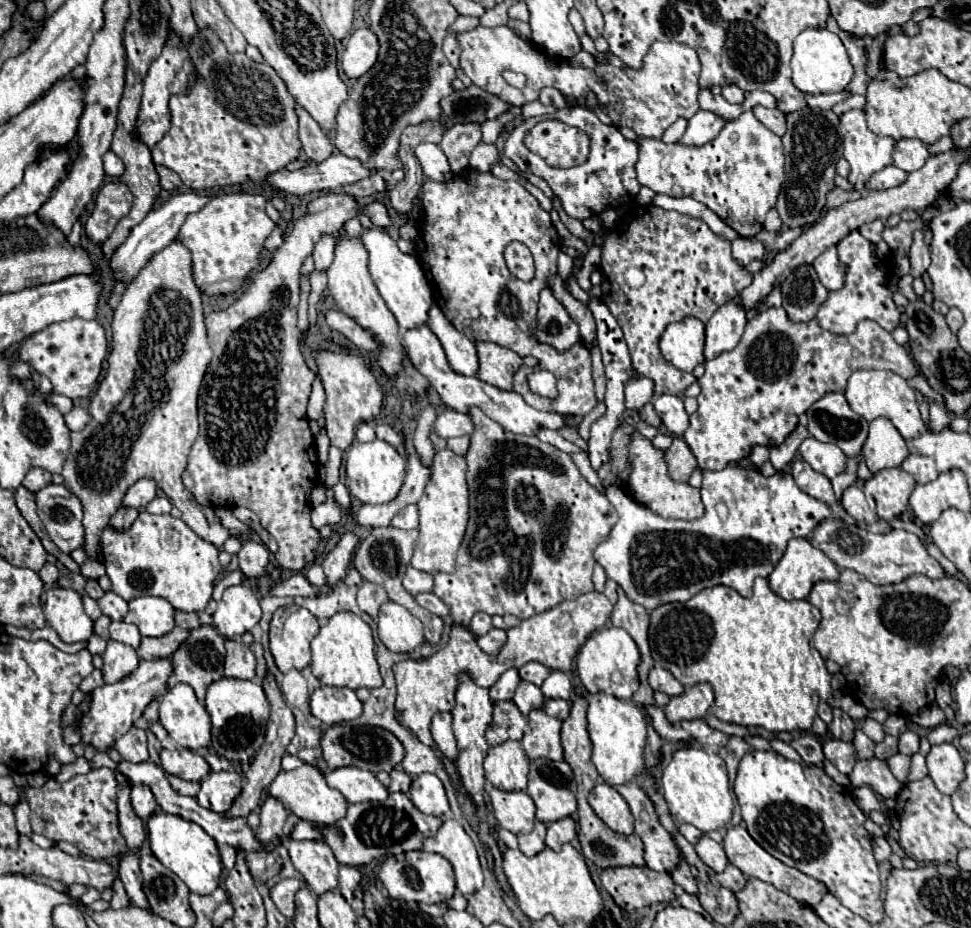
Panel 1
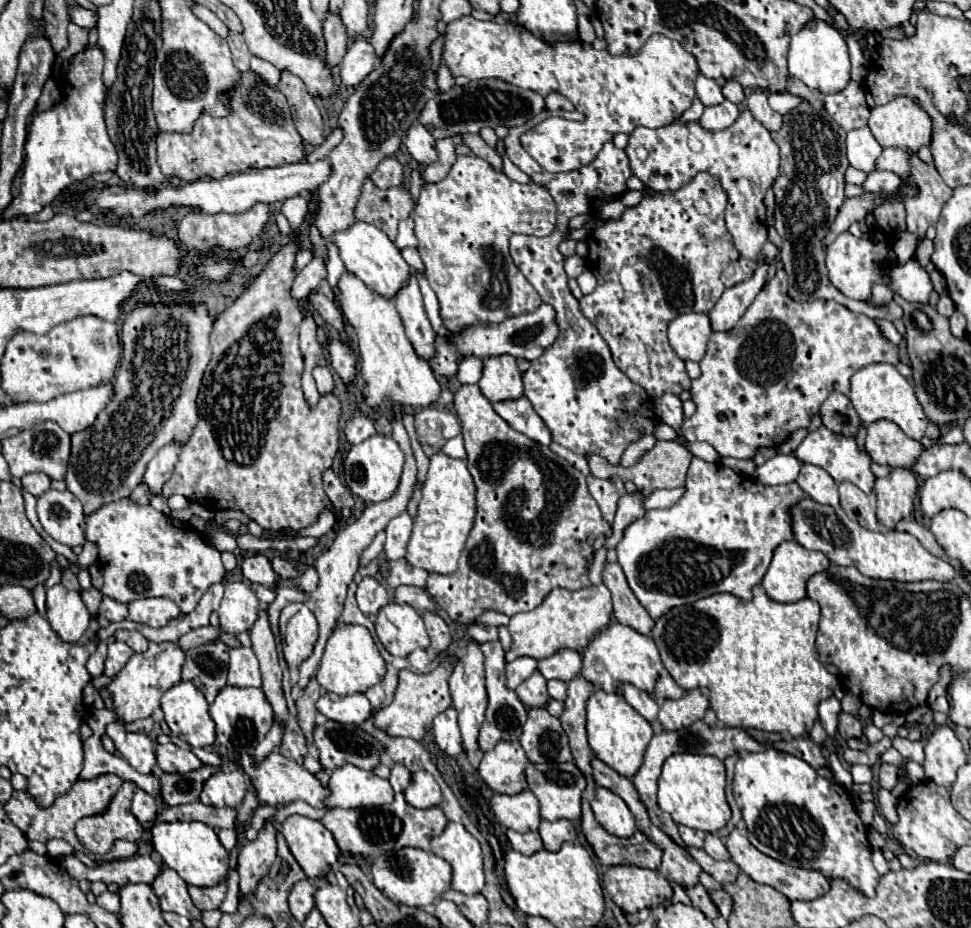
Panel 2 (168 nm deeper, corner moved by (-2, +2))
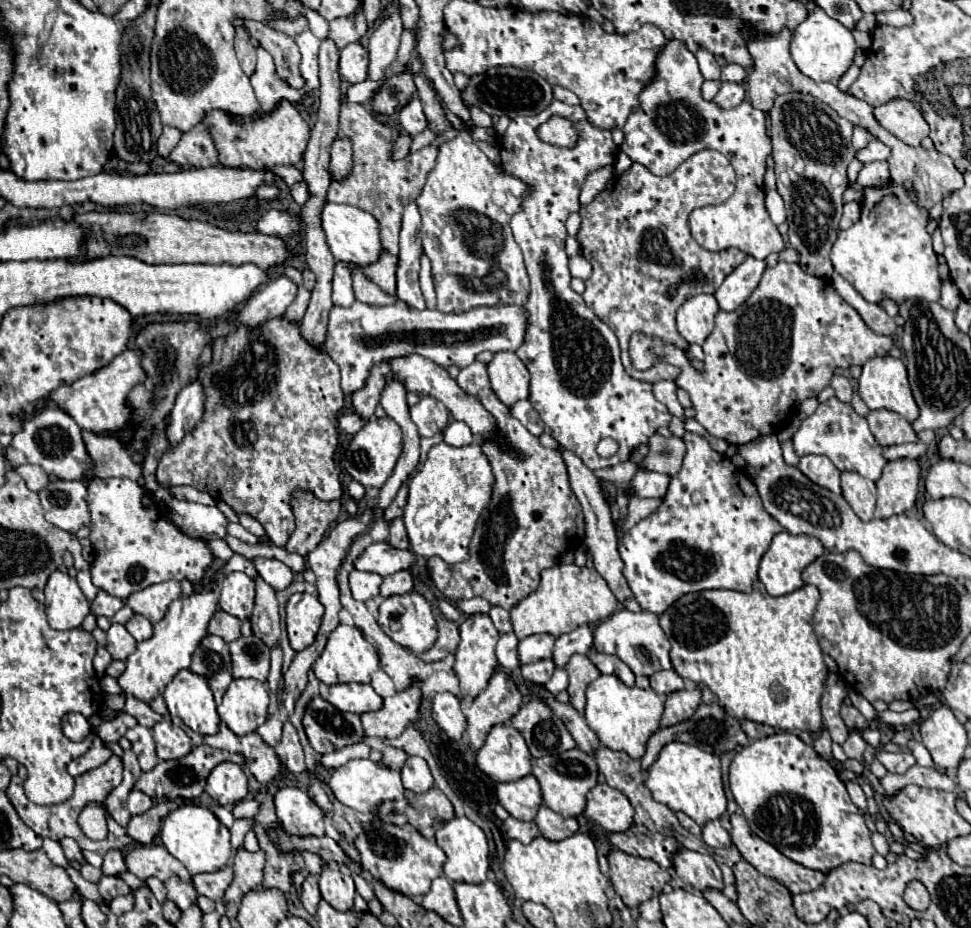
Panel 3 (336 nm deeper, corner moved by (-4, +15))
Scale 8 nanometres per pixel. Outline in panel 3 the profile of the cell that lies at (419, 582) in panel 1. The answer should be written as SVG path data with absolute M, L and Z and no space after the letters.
M373 543L355 559L353 567L359 571L371 571L385 577L389 573L403 571L413 563L413 553L405 549L393 549L389 543Z

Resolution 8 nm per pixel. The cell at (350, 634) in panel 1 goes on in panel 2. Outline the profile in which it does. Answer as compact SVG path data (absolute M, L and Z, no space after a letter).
M345 624L344 626L337 626L333 630L333 634L327 640L327 646L325 646L323 658L319 662L317 674L315 674L317 682L325 690L341 694L341 696L365 692L365 696L369 698L369 702L373 706L379 706L385 698L383 688L379 686L383 676L385 676L385 660L381 658L379 650L377 650L377 644L373 640L373 636L369 634L369 630L365 626L359 626L359 624Z

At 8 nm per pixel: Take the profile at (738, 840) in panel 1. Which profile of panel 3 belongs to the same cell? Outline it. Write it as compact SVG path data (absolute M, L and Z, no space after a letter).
M733 813L733 815L731 815L731 825L733 825L733 829L731 829L731 841L733 841L733 845L739 849L739 853L743 855L743 859L749 861L761 875L771 877L771 879L783 883L793 895L797 895L797 893L807 893L807 891L815 891L815 889L819 889L819 887L823 885L823 881L825 881L825 875L823 875L823 873L817 873L817 871L813 871L813 869L805 869L803 865L797 865L795 861L789 861L789 859L787 859L783 853L779 853L773 845L769 845L767 841L759 839L757 835L753 835L751 829L747 827L747 821L745 821L743 815Z

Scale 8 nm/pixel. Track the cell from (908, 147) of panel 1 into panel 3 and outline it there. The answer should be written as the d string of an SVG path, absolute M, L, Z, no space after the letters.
M869 141L867 147L859 149L855 159L859 159L861 163L871 163L871 161L877 161L877 159L887 159L889 157L889 149L885 149L885 145L881 145L879 141Z

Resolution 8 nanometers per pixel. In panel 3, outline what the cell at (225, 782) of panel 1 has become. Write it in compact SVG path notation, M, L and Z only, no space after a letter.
M221 763L207 777L205 793L221 805L235 805L247 797L247 777L237 763Z

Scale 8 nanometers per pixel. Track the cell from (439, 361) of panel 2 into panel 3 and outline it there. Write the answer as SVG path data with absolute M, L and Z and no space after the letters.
M355 301L351 307L333 307L327 323L327 355L341 367L341 389L351 395L363 389L373 365L391 361L395 357L421 355L441 367L457 365L459 369L471 365L481 351L517 351L525 335L525 311L515 305L497 309L481 307L469 313L441 313L417 311L403 301L393 305L375 307Z

